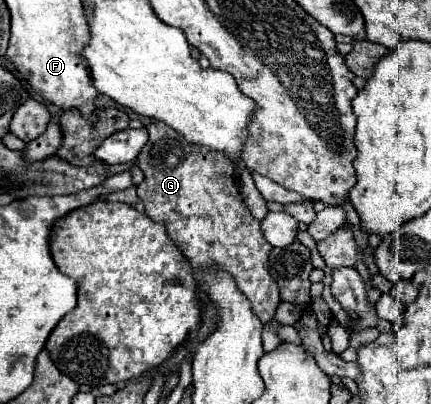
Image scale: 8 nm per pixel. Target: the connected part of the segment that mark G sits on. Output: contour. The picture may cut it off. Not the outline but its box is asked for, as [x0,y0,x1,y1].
[137,121,281,323]

